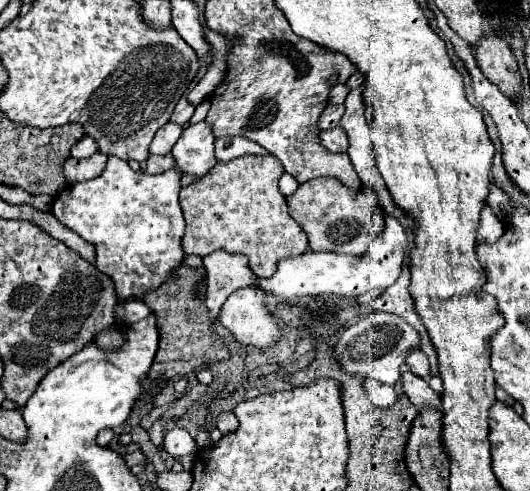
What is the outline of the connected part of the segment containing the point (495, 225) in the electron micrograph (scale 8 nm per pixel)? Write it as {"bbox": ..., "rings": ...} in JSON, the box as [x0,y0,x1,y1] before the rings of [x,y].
{"bbox":[477,206,505,242],"rings":[[[483,206],[481,210],[481,226],[477,232],[477,240],[485,240],[485,242],[495,242],[499,240],[499,236],[503,236],[505,226],[503,222],[493,214],[493,210],[489,206]]]}

